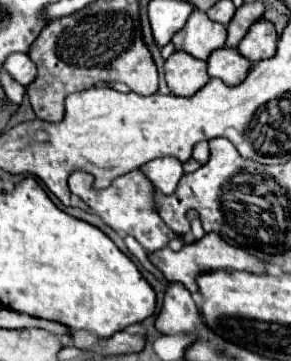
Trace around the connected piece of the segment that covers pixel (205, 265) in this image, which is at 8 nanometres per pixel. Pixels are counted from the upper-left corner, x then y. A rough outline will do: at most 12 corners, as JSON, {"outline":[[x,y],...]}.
{"outline":[[219,234],[163,248],[149,260],[167,276],[197,292],[205,272],[269,272],[269,262]]}

